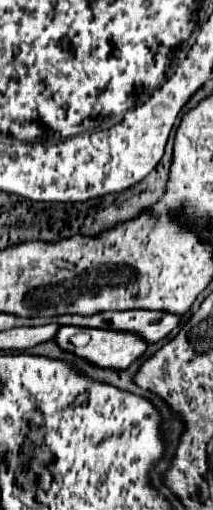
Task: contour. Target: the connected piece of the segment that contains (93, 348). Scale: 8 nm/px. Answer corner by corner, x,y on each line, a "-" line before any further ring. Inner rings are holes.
61,326
55,340
63,350
75,352
81,358
101,366
101,368
129,368
147,350
147,340
133,336
129,332
107,332
101,328
87,328
91,340
87,346
73,346
71,336
83,332
81,326

